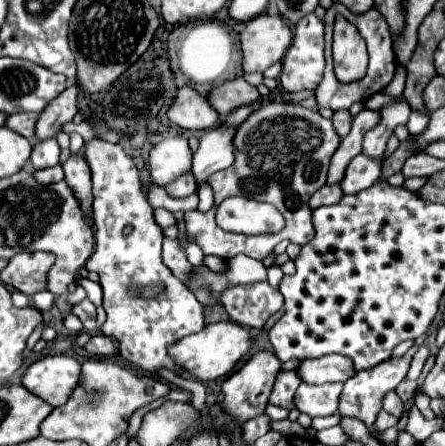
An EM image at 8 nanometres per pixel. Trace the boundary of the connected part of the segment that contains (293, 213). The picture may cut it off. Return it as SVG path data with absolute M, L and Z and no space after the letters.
M276 100L264 102L258 112L254 112L246 122L242 122L240 132L236 132L236 160L234 160L232 168L226 168L224 172L216 172L208 178L208 184L214 190L214 208L224 198L230 198L230 196L246 196L246 198L270 202L280 210L280 214L286 220L286 226L280 232L280 238L286 238L300 246L306 244L314 236L312 210L308 206L308 200L316 190L320 190L326 184L330 158L336 152L338 144L340 144L340 138L332 126L332 122L322 118L316 110L280 104Z

